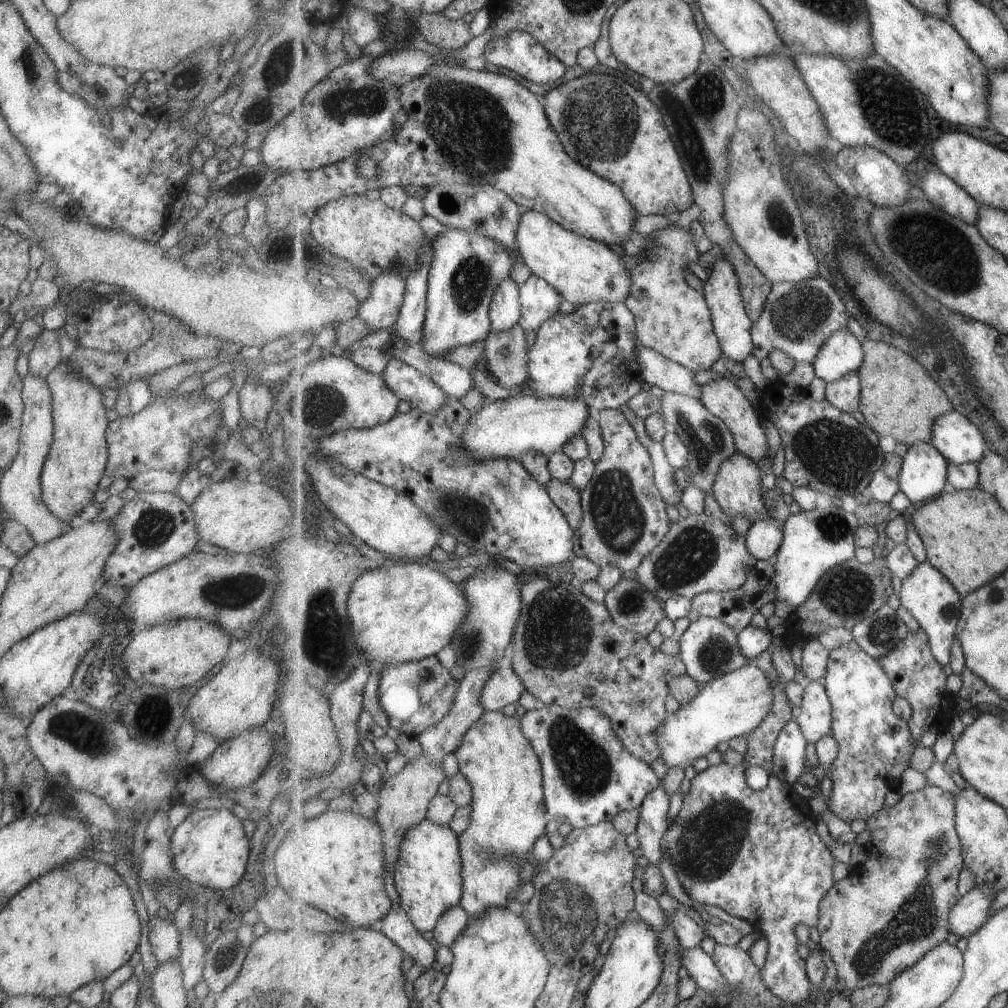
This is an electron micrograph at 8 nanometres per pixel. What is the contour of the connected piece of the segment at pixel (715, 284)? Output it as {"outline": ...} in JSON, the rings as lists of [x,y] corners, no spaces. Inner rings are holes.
{"outline":[[[725,257],[717,260],[711,276],[703,285],[701,292],[704,294],[705,300],[708,301],[709,308],[712,309],[713,324],[724,357],[731,358],[735,362],[744,362],[753,355],[752,329],[754,323],[749,316],[748,308],[745,308],[744,292],[741,289],[740,278],[737,276],[733,264]]]}

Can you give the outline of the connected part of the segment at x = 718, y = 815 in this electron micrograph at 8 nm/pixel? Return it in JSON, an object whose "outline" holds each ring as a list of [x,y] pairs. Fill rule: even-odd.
{"outline":[[[782,683],[773,687],[773,696],[776,696],[773,710],[748,735],[748,749],[741,764],[728,766],[719,763],[707,767],[691,780],[690,793],[684,796],[683,809],[665,834],[663,846],[672,857],[680,884],[693,901],[719,907],[730,916],[747,921],[767,940],[768,955],[761,969],[765,986],[783,1002],[801,1007],[813,1000],[816,987],[809,979],[806,960],[799,956],[795,926],[803,924],[808,928],[818,928],[821,902],[836,884],[833,880],[835,856],[817,834],[817,814],[807,806],[807,792],[781,780],[775,774],[771,774],[765,788],[753,790],[749,788],[745,776],[750,766],[774,764],[777,739],[785,725],[794,719],[784,688]]]}

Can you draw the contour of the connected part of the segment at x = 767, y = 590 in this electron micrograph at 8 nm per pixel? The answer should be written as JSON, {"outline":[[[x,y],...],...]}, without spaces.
{"outline":[[[775,557],[771,560],[757,561],[753,570],[748,570],[748,579],[739,589],[729,591],[710,591],[701,593],[692,599],[692,610],[699,616],[711,616],[719,618],[727,626],[735,630],[745,629],[753,625],[753,618],[761,612],[763,606],[778,600],[777,583],[774,581],[775,576]]]}

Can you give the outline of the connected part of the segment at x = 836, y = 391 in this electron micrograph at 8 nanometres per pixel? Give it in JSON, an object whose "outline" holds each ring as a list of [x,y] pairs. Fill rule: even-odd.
{"outline":[[[851,372],[845,378],[827,385],[826,399],[845,413],[859,411],[861,398],[862,387],[858,372]]]}

